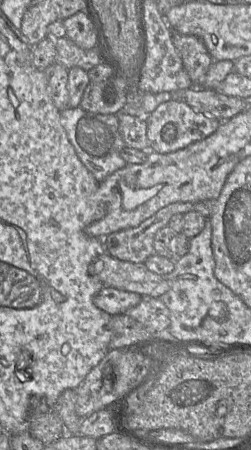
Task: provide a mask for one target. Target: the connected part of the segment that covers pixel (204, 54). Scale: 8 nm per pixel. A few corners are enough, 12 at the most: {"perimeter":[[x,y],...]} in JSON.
{"perimeter":[[196,36],[172,38],[193,86],[199,87],[213,62]]}

